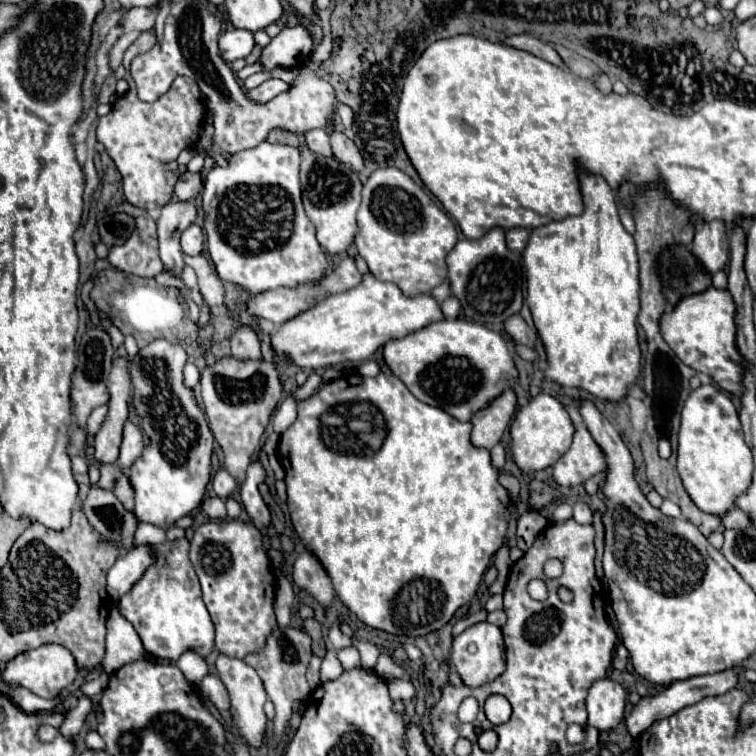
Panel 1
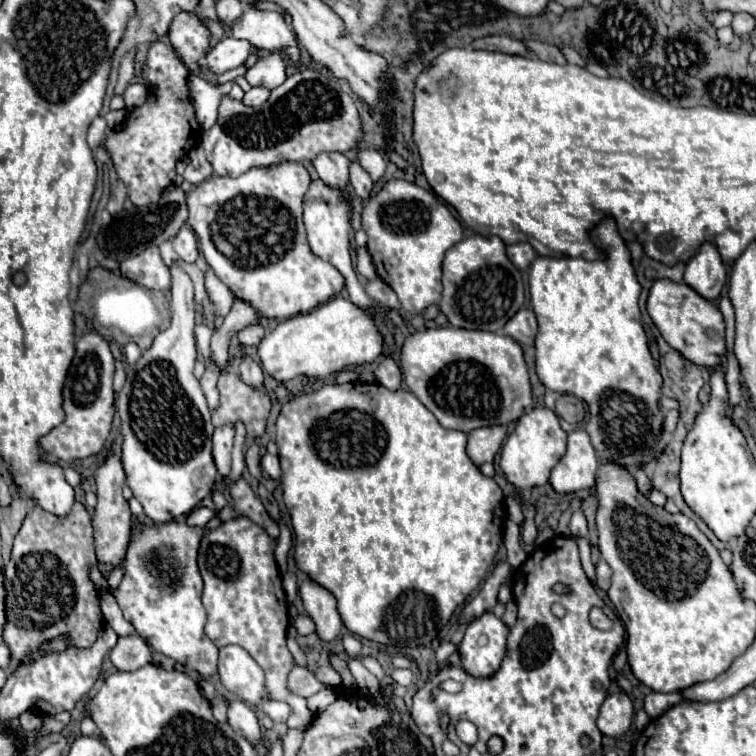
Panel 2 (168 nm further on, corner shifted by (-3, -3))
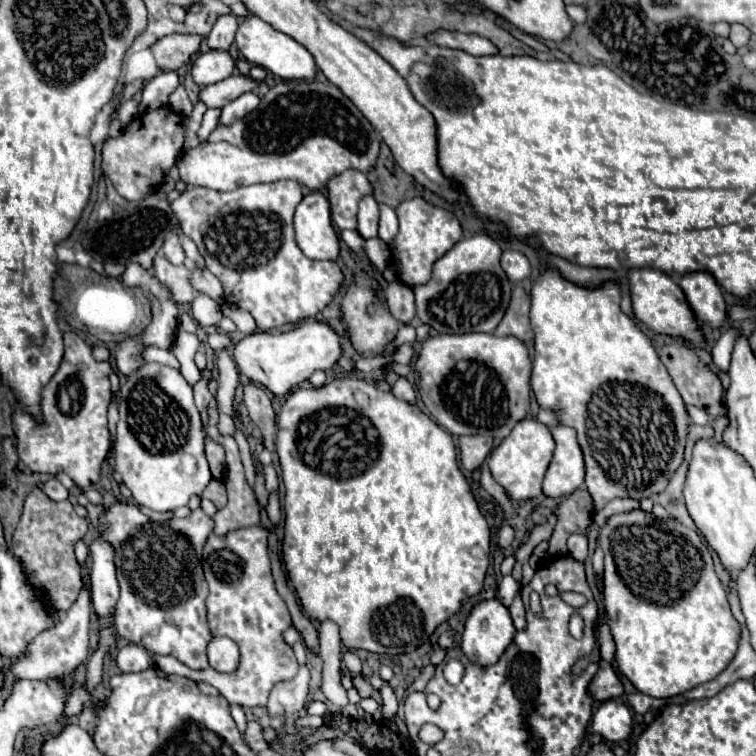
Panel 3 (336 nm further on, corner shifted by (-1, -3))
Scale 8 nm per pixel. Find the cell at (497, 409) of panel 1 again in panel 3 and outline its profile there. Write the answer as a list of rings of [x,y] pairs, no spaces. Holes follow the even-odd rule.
[[[461,436],[461,464],[465,470],[477,470],[493,448],[493,438],[489,436]]]

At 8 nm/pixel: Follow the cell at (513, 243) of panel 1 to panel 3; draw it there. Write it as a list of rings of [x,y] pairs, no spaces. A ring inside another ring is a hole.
[[[505,250],[501,254],[501,268],[505,270],[507,278],[513,284],[529,278],[529,274],[531,274],[531,264],[529,264],[527,256],[521,254],[519,250]]]

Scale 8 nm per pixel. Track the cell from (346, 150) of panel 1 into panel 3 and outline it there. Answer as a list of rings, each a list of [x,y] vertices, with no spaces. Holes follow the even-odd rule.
[[[365,196],[359,202],[359,226],[357,232],[363,238],[375,238],[377,236],[377,224],[379,224],[379,206],[373,196]]]

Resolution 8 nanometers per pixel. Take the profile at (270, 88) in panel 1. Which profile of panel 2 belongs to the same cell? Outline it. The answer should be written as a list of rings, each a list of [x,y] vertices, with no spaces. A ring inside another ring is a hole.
[[[259,86],[259,88],[251,88],[251,90],[243,96],[243,104],[253,106],[253,108],[259,108],[261,104],[267,102],[269,94],[271,94],[271,90],[267,90],[267,88],[263,88],[263,86]]]

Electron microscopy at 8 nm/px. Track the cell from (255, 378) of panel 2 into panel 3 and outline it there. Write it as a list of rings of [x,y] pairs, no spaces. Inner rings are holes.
[[[249,382],[243,388],[243,404],[245,404],[253,424],[261,430],[267,446],[271,448],[271,442],[275,440],[277,424],[275,424],[275,412],[273,412],[269,396],[265,394],[265,390],[261,386]]]

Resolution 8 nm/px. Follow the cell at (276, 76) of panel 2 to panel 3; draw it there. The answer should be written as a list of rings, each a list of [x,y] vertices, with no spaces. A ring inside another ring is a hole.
[[[229,76],[217,84],[205,86],[199,90],[199,100],[205,102],[207,108],[223,108],[225,104],[229,104],[231,100],[235,100],[237,96],[249,92],[255,88],[255,80],[253,78],[245,78],[245,76]]]

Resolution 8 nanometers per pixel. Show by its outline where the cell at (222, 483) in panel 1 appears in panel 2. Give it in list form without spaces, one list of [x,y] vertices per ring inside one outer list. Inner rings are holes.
[[[233,426],[215,428],[215,434],[213,434],[213,460],[215,460],[217,472],[221,476],[229,476],[229,472],[231,472],[233,438],[235,438],[235,428]]]

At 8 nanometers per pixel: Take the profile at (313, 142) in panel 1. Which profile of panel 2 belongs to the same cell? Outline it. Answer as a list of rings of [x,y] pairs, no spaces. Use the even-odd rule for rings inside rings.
[[[319,152],[313,158],[313,166],[325,184],[347,190],[347,164],[349,158],[341,152]]]

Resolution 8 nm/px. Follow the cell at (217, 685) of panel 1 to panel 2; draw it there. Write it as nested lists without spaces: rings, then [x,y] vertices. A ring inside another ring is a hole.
[[[227,698],[227,720],[231,724],[231,728],[235,732],[239,732],[239,736],[247,738],[251,744],[261,740],[261,730],[259,730],[259,720],[257,714],[241,700],[235,698]]]

